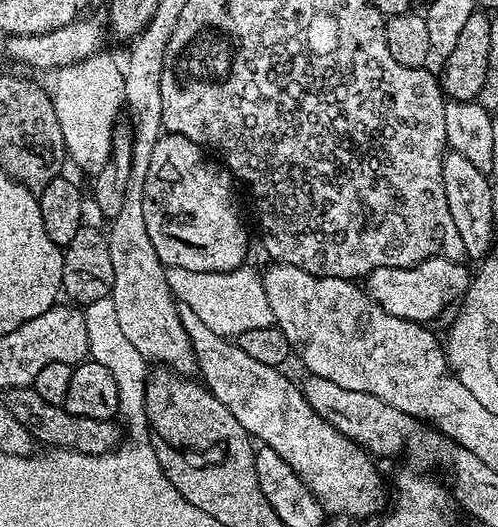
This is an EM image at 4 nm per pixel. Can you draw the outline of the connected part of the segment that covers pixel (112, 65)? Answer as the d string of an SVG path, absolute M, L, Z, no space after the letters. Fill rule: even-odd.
M101 51L86 61L62 67L55 74L52 103L63 133L67 156L82 169L95 173L108 163L112 154L112 132L121 107L124 105L124 75L119 62Z

